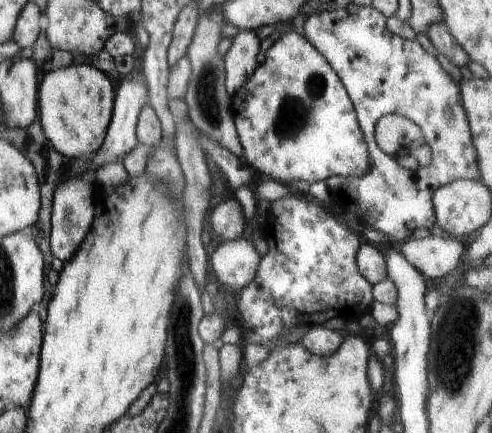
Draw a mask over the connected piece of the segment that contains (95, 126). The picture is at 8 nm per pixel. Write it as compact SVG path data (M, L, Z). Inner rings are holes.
M73 62L44 76L38 92L42 128L56 152L68 158L88 157L104 144L115 101L112 85L111 75L86 63Z

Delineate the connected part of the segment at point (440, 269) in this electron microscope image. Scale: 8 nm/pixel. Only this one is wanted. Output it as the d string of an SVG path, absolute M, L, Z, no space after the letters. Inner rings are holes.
M418 235L409 237L398 244L405 259L414 265L424 278L442 279L462 263L464 245L459 239L445 235L420 238Z

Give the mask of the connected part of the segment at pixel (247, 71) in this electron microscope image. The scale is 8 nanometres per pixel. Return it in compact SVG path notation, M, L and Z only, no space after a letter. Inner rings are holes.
M240 31L233 37L232 45L223 58L225 60L225 87L229 95L240 90L254 74L258 66L256 55L260 51L260 42L261 40L257 37L255 31Z

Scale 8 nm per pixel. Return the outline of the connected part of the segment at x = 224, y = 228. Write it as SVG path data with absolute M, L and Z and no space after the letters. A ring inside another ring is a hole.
M230 198L216 206L210 214L210 226L223 241L231 241L244 236L248 221L238 199Z

